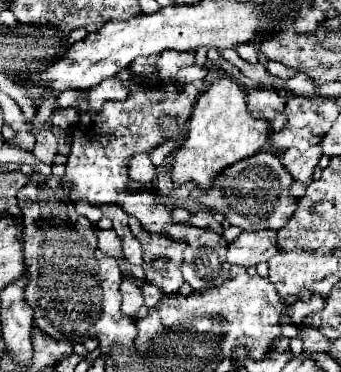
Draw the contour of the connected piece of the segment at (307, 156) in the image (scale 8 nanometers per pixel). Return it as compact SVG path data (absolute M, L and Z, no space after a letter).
M312 146L306 152L300 150L286 150L282 156L282 164L288 168L288 172L294 176L294 180L300 180L304 184L312 182L312 170L316 168L316 164L322 158L322 148Z

